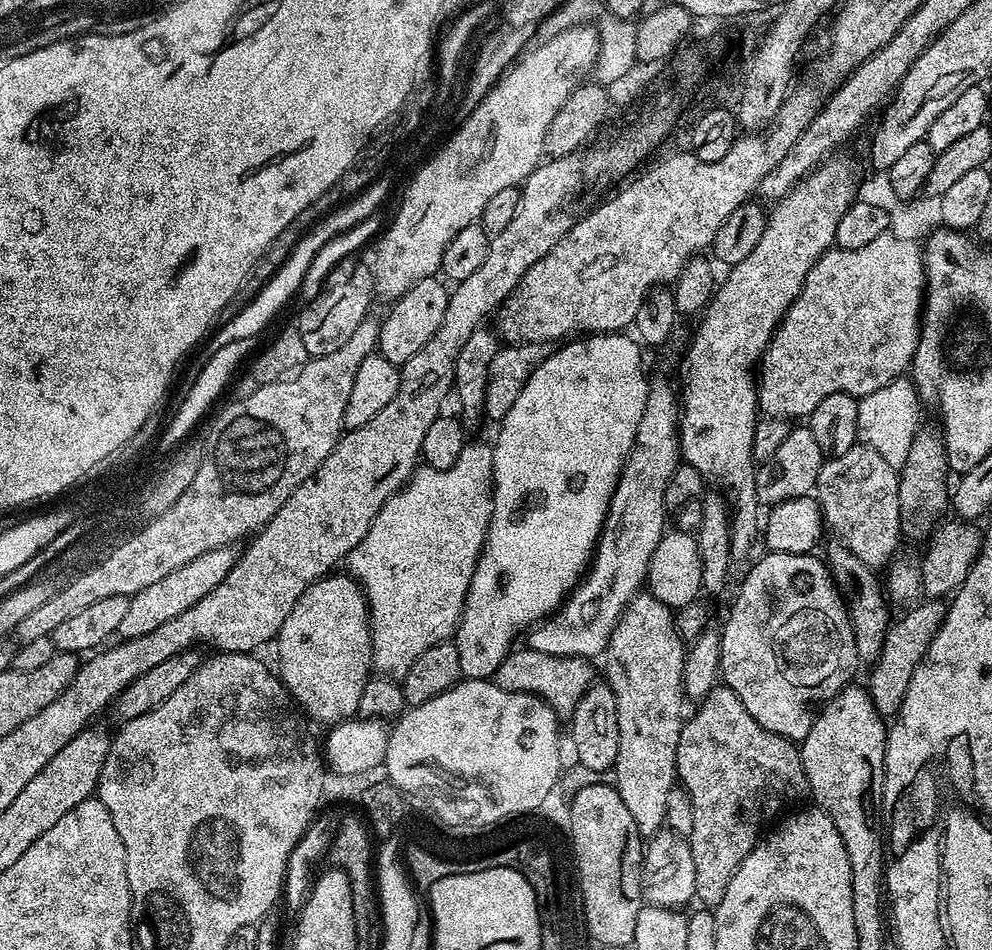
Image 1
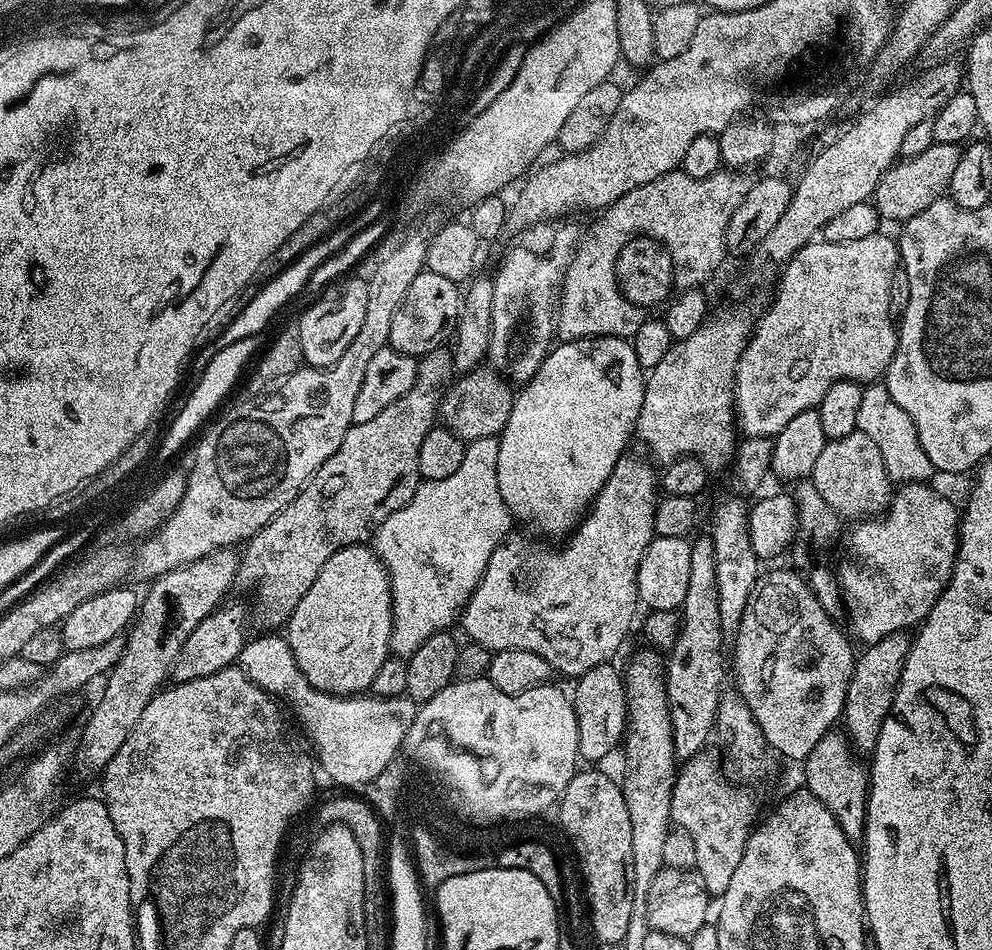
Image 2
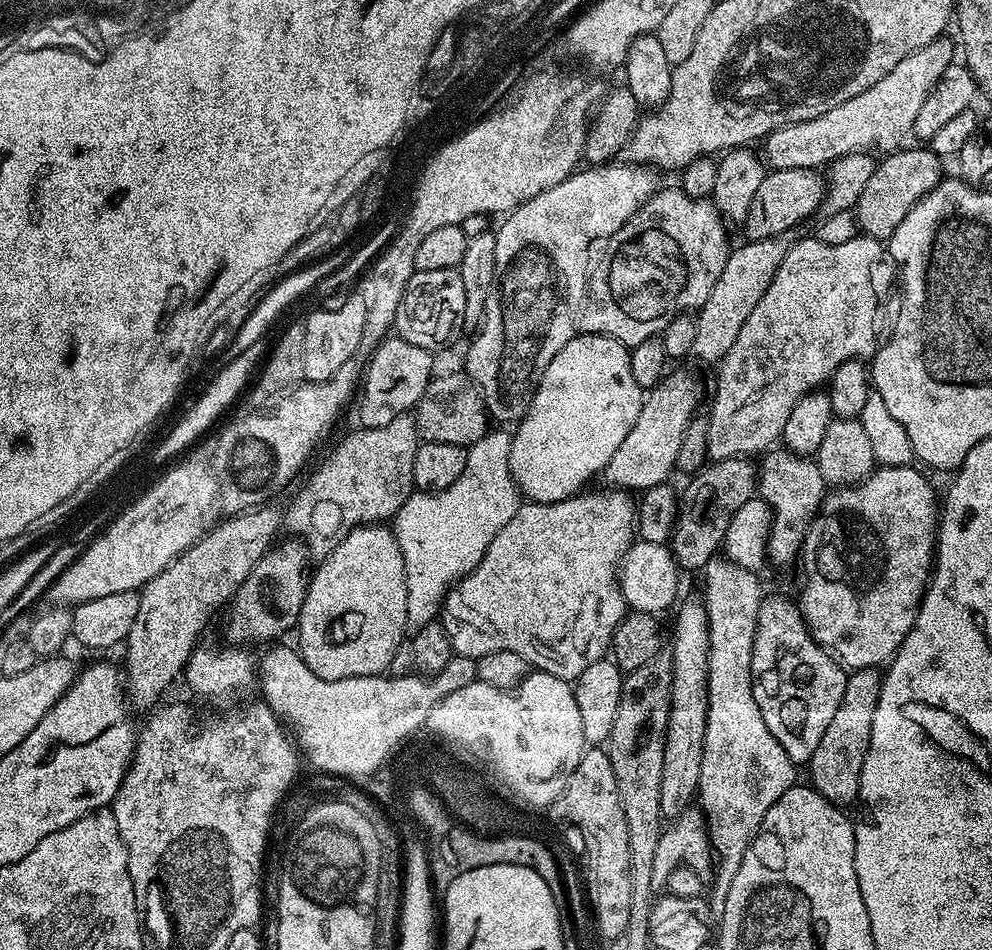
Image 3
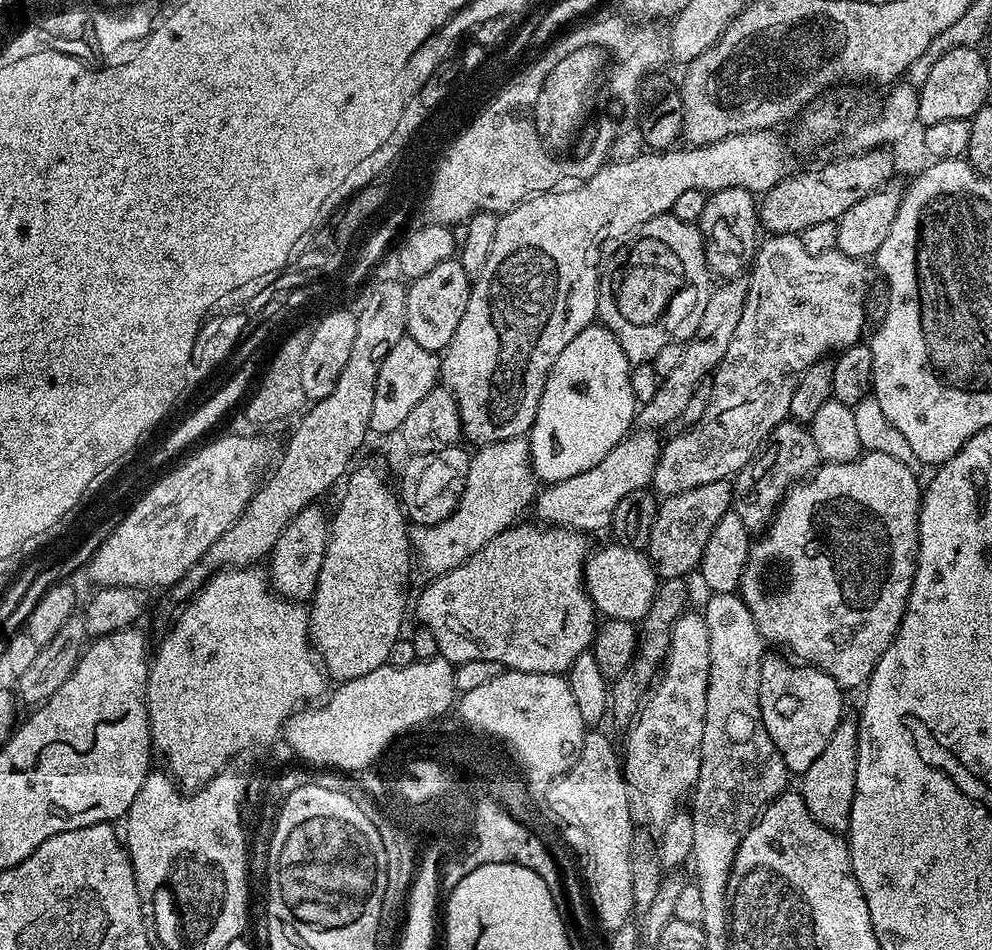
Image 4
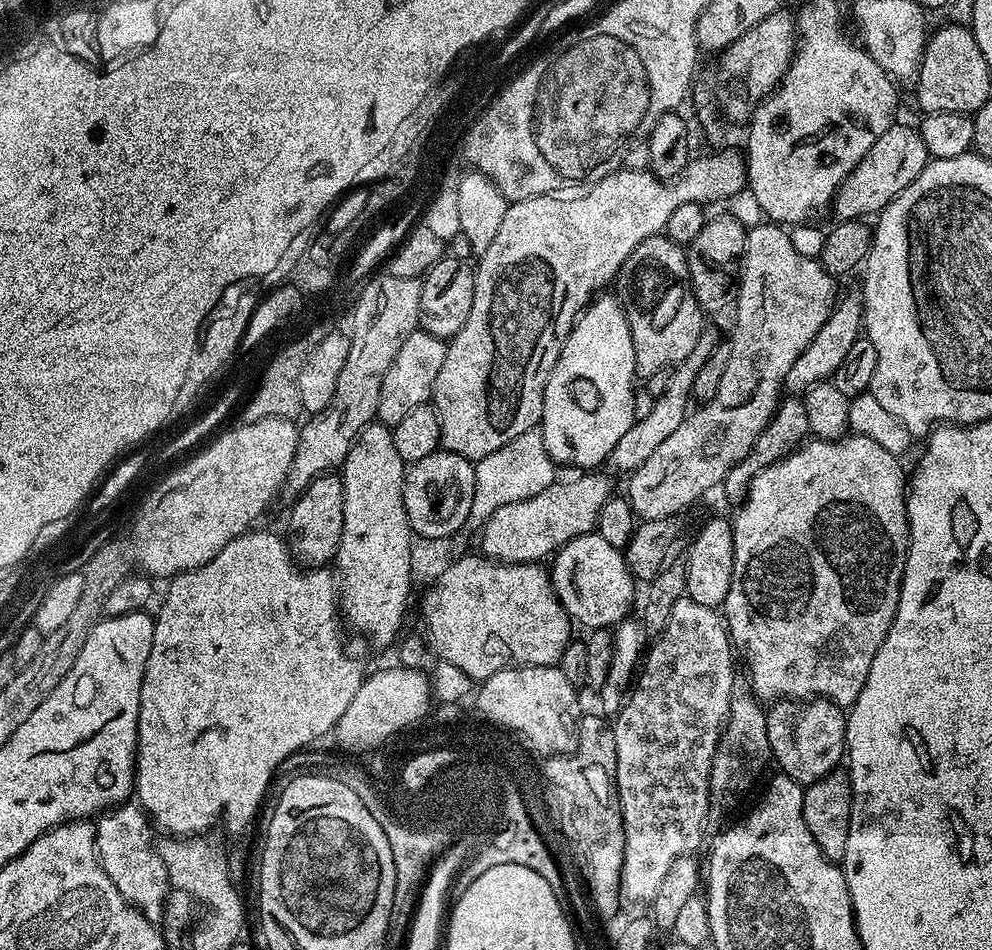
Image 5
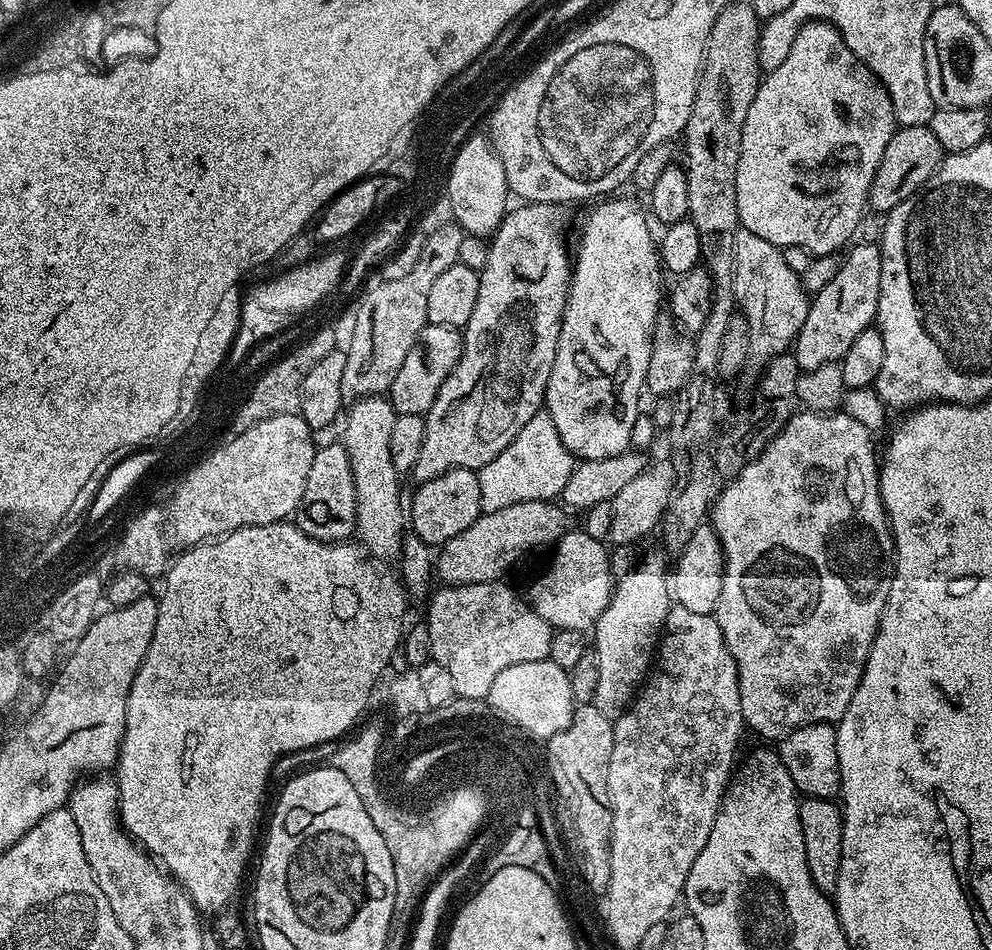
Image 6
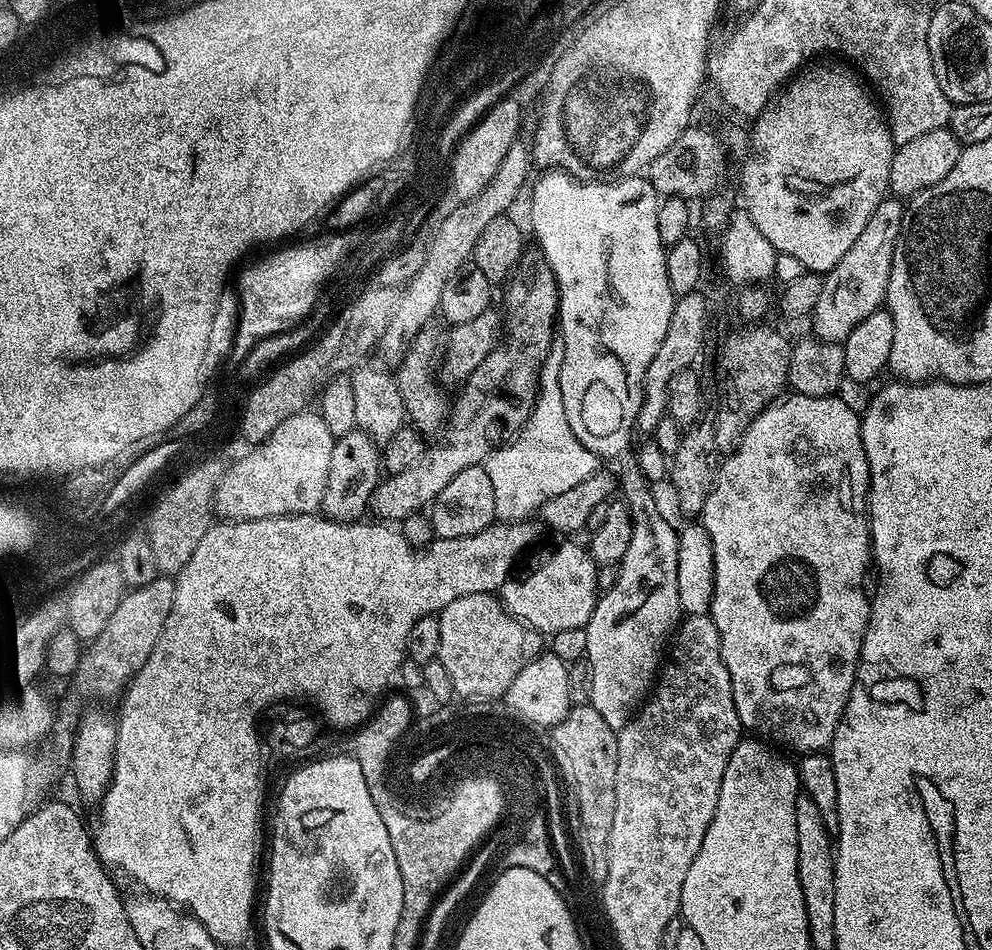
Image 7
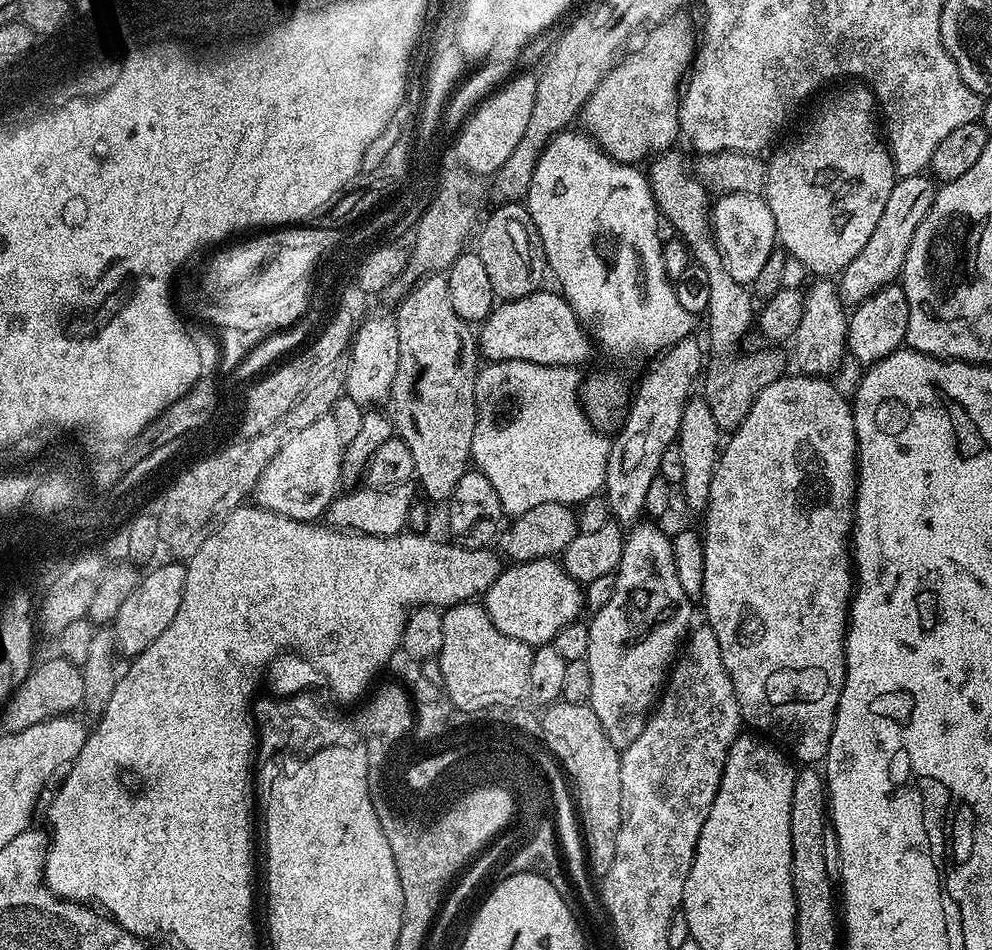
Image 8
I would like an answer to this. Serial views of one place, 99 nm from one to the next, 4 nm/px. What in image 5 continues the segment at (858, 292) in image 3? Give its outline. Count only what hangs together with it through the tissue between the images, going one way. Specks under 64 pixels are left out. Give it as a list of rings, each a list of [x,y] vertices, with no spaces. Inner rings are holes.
[[[763,223],[749,227],[744,237],[744,255],[738,265],[738,287],[734,292],[736,329],[730,337],[730,362],[726,362],[726,371],[714,398],[703,401],[697,407],[700,409],[688,415],[682,426],[678,426],[678,430],[674,430],[674,434],[670,434],[670,438],[666,438],[666,442],[662,442],[662,446],[658,446],[658,450],[654,450],[654,454],[631,473],[629,480],[632,481],[628,484],[626,497],[641,521],[676,518],[679,512],[686,511],[711,488],[719,489],[723,485],[726,474],[730,474],[730,470],[750,454],[754,442],[772,421],[776,406],[782,399],[782,385],[790,366],[798,362],[798,354],[810,346],[814,334],[818,334],[836,305],[837,277],[824,269],[819,259],[802,258],[781,225]]]

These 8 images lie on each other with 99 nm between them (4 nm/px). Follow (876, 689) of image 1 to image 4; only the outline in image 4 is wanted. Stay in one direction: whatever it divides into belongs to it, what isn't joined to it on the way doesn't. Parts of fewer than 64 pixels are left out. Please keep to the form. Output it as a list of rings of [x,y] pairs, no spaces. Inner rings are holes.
[[[841,719],[840,725],[830,734],[826,750],[814,758],[814,762],[799,777],[798,791],[806,802],[806,810],[823,828],[831,832],[847,833],[850,810],[854,806],[856,767],[858,766],[858,734],[860,729],[855,719]]]

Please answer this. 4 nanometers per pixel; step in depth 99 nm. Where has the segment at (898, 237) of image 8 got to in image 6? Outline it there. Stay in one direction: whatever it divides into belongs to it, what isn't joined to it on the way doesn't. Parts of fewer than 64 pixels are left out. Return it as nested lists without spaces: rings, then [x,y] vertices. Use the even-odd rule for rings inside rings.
[[[876,242],[855,244],[843,253],[844,260],[842,256],[834,278],[830,278],[830,282],[811,297],[806,322],[802,322],[802,330],[794,341],[794,355],[801,373],[836,364],[846,350],[850,350],[854,338],[858,338],[862,330],[873,327],[882,278],[880,246]]]

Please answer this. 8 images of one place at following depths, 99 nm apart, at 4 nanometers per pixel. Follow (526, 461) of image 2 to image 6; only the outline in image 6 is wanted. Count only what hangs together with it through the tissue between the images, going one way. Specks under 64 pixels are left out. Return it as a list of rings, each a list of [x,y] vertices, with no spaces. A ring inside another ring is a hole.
[[[608,198],[603,202],[597,203],[592,213],[584,220],[584,225],[580,228],[580,245],[574,248],[574,267],[572,269],[572,278],[568,286],[568,301],[564,307],[564,317],[562,318],[562,330],[558,334],[558,350],[554,354],[554,366],[550,370],[550,378],[548,379],[548,389],[544,395],[544,402],[546,405],[546,411],[550,414],[550,418],[554,418],[554,426],[558,426],[558,438],[562,438],[562,446],[566,446],[566,450],[570,450],[573,457],[576,458],[603,458],[605,456],[620,456],[623,452],[629,451],[630,448],[630,430],[632,429],[632,417],[641,415],[642,408],[640,408],[640,391],[643,393],[645,391],[646,385],[644,379],[648,373],[648,367],[650,366],[650,350],[652,349],[652,333],[658,323],[658,317],[660,308],[662,312],[662,292],[660,296],[660,276],[662,277],[662,265],[660,262],[660,253],[658,251],[657,241],[652,240],[652,232],[648,229],[648,224],[650,225],[649,217],[635,204],[632,200],[612,200],[616,198]]]

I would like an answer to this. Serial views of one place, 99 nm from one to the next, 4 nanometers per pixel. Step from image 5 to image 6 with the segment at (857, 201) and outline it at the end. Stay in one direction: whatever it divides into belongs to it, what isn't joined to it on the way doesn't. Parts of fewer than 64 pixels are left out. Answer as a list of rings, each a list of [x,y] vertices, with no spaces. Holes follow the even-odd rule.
[[[927,125],[922,127],[899,127],[890,142],[887,143],[886,151],[882,154],[882,161],[871,182],[871,190],[868,192],[868,206],[886,214],[894,206],[917,191],[937,171],[944,157],[944,151],[934,132]]]

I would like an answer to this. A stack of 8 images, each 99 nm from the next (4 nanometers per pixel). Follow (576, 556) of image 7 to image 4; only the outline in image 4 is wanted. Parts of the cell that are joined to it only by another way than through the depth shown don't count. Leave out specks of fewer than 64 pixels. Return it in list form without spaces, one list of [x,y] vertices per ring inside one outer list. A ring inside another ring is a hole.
[[[608,542],[605,548],[597,552],[595,549],[584,562],[584,588],[601,617],[633,622],[643,620],[657,587],[657,571],[641,549]]]

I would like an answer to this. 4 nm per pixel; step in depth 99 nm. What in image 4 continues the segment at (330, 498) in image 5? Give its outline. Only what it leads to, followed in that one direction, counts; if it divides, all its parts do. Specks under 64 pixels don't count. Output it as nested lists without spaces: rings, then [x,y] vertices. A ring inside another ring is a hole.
[[[311,504],[303,508],[288,523],[286,530],[282,530],[282,534],[278,534],[278,542],[274,542],[272,547],[270,559],[266,564],[266,575],[272,591],[286,600],[304,602],[316,590],[322,558],[325,557],[325,548],[330,535],[329,515],[325,514],[320,506]]]

